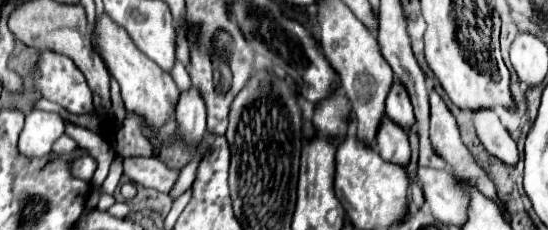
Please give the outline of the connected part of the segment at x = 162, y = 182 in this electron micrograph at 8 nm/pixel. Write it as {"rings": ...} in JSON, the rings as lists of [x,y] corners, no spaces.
{"rings":[[[129,156],[129,158],[125,158],[125,176],[135,184],[149,186],[149,188],[169,194],[179,172],[163,166],[163,162],[157,158]]]}

